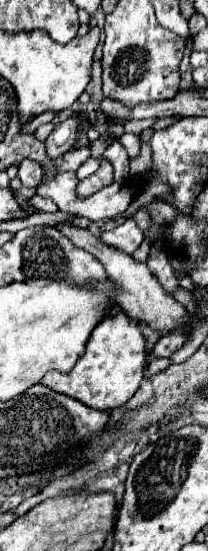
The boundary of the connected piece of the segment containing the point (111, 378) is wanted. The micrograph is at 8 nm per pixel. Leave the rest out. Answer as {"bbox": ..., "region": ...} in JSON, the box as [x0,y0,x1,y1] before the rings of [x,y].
{"bbox":[42,310,146,410],"region":[[[120,310],[96,326],[84,356],[68,374],[52,370],[42,378],[42,384],[46,384],[50,390],[72,396],[94,410],[112,410],[126,404],[128,398],[138,390],[144,378],[146,356],[146,338],[142,336],[138,322]]]}

